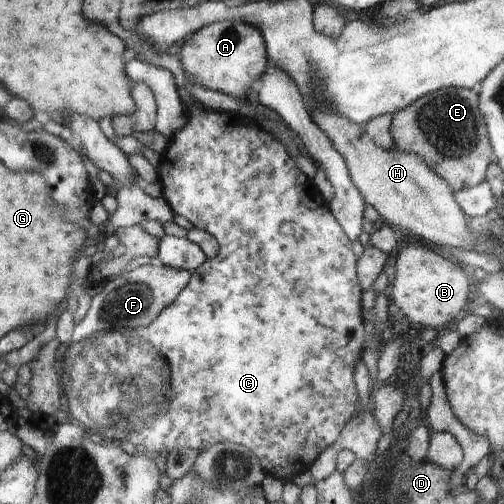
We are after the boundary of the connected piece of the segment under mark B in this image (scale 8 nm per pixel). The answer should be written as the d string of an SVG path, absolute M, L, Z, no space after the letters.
M413 242L403 247L395 261L396 277L392 283L392 298L409 322L424 324L444 331L464 310L473 280L468 270L462 270L453 259L446 259L434 250Z

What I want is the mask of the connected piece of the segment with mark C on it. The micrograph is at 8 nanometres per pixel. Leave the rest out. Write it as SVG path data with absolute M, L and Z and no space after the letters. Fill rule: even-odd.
M190 106L188 113L186 126L172 136L166 152L161 155L157 168L158 181L163 192L162 198L168 201L174 215L184 216L192 222L193 228L207 230L216 238L220 247L218 256L207 258L191 272L186 288L182 289L176 300L164 308L148 327L100 332L89 339L70 343L61 360L59 381L68 393L68 407L72 411L74 421L79 422L85 429L88 428L89 432L98 428L106 434L104 439L109 442L128 440L132 444L138 444L137 447L142 451L151 454L184 448L202 451L208 444L216 444L222 440L234 442L242 444L242 447L248 448L258 458L265 475L292 483L298 476L305 474L306 470L310 470L323 451L339 440L344 426L356 416L359 408L360 400L353 376L356 365L361 361L360 350L363 350L365 344L366 331L363 310L360 308L363 290L357 276L357 258L352 251L351 240L334 218L329 203L320 194L314 180L298 168L283 144L262 129L257 119L238 112L212 110L208 107L198 109L196 106Z

